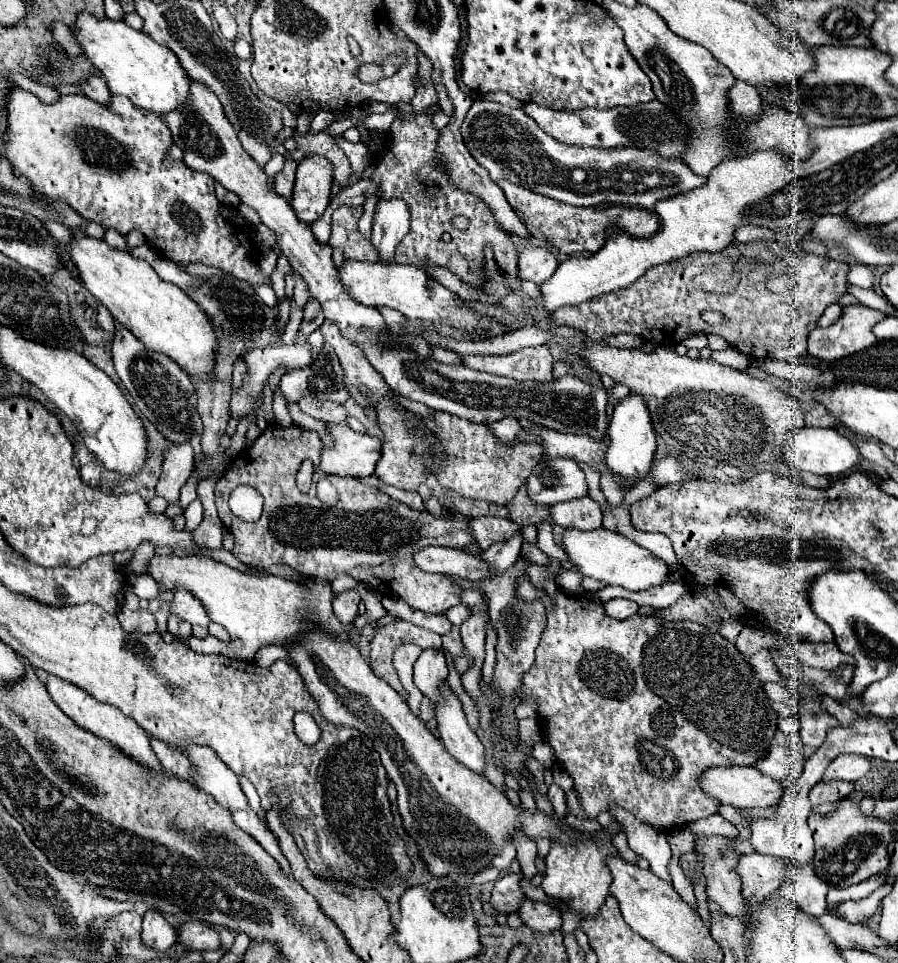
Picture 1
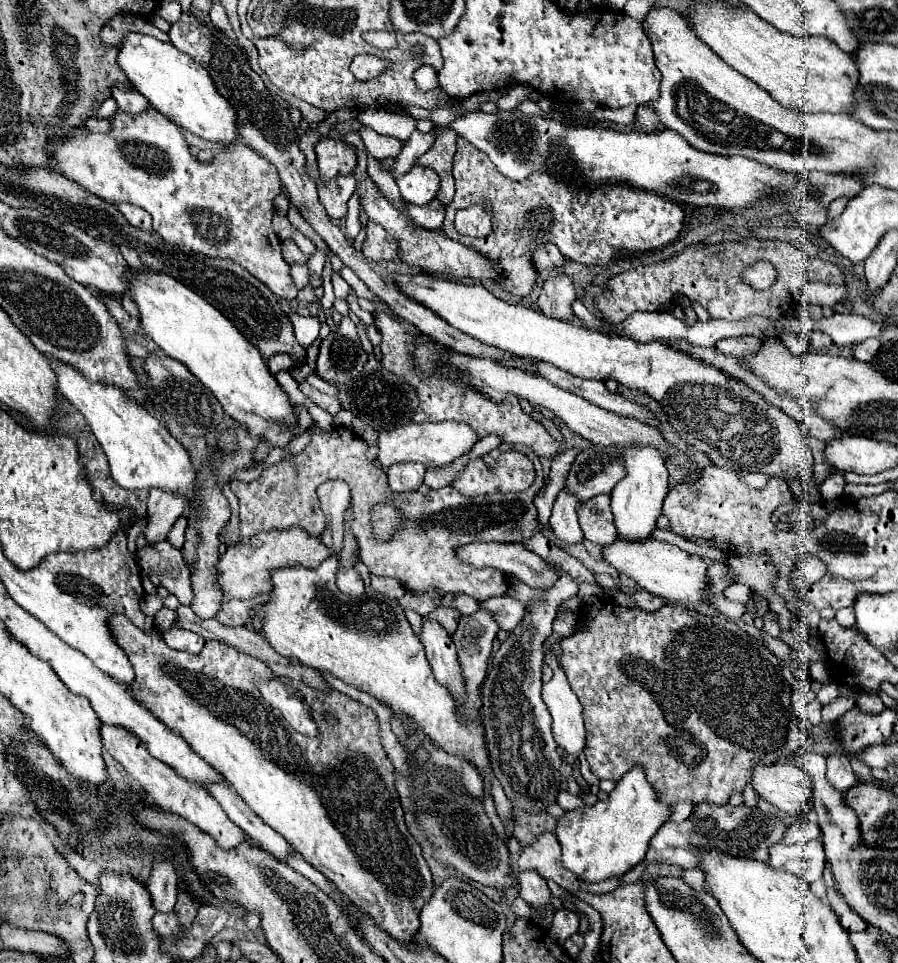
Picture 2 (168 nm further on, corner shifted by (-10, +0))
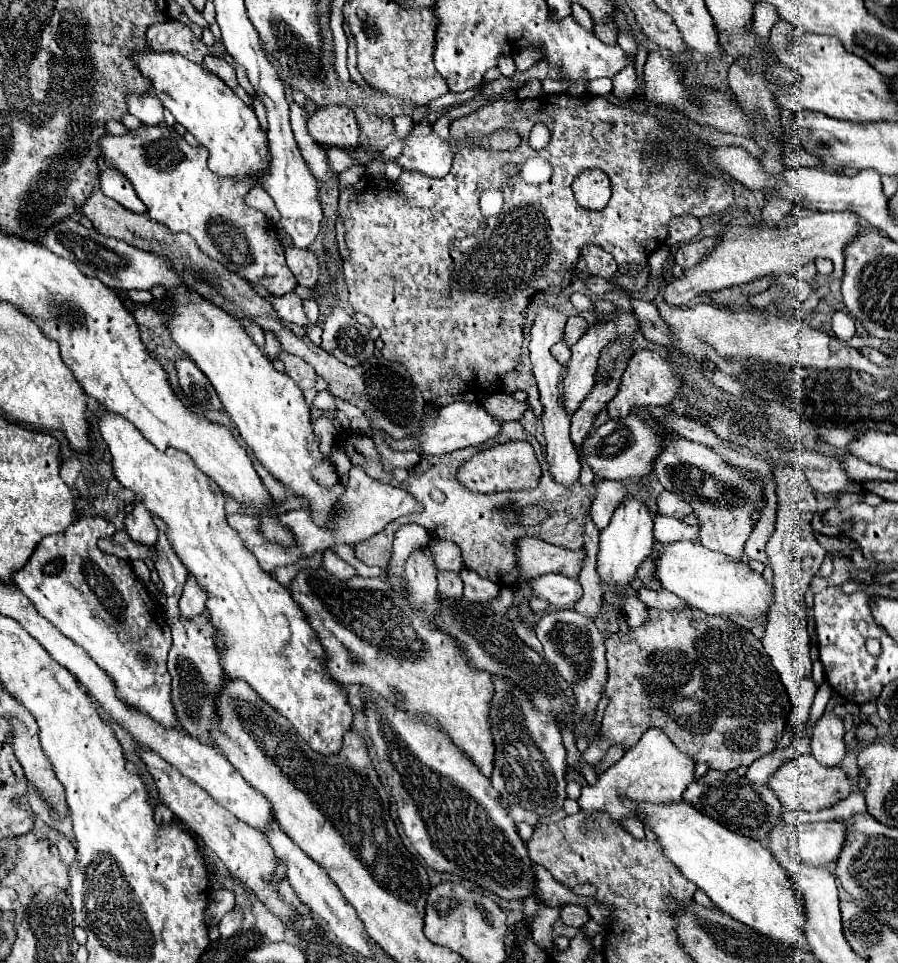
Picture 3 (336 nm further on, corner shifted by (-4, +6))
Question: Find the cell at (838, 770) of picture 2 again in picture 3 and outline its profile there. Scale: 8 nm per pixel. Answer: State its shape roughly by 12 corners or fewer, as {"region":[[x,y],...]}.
{"region":[[834,713],[818,719],[812,755],[826,767],[846,757],[842,719]]}

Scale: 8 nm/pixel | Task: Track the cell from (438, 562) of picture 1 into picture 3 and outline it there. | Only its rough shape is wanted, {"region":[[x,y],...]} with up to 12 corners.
{"region":[[518,539],[524,581],[548,573],[578,579],[584,551]]}

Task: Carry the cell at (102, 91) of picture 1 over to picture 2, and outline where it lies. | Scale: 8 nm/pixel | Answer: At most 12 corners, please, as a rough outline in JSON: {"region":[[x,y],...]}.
{"region":[[114,89],[120,111],[136,115],[148,109],[148,99],[136,89]]}

